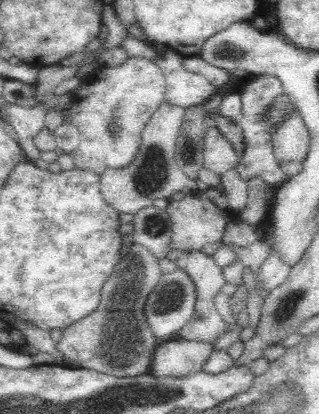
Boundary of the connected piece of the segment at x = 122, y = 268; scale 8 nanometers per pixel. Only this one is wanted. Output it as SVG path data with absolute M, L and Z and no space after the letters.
M133 243L103 283L98 307L63 330L61 340L55 344L57 350L65 359L79 363L82 368L113 377L149 373L153 353L161 342L151 333L142 310L161 275L159 259L148 248Z

